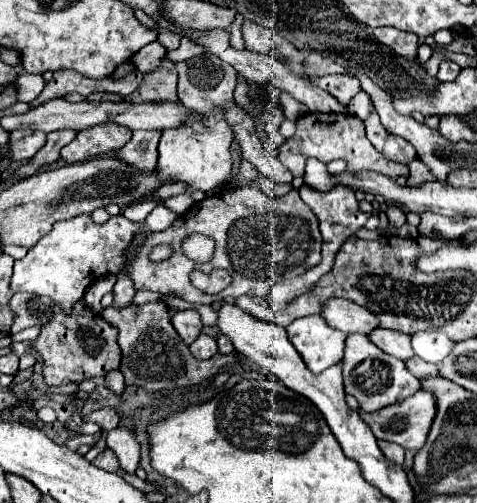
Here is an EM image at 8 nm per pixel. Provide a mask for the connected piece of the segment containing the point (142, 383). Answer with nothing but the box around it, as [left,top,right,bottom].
[101,303,237,393]

